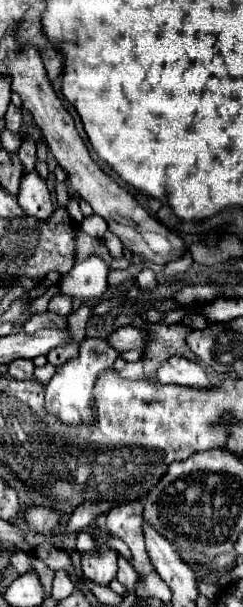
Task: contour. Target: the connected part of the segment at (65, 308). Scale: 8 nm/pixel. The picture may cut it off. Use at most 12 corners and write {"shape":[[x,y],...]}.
{"shape":[[55,295],[47,309],[51,313],[69,315],[71,297]]}

